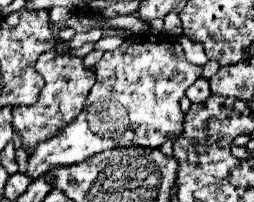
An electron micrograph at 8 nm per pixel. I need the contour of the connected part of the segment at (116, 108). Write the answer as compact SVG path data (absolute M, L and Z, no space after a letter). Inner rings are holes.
M132 34L116 50L104 52L96 64L96 84L84 102L84 110L50 140L38 144L34 156L30 156L28 176L38 178L52 166L84 162L108 148L160 148L164 142L176 140L184 130L180 98L202 76L202 68L186 60L178 40L168 38L168 34Z

